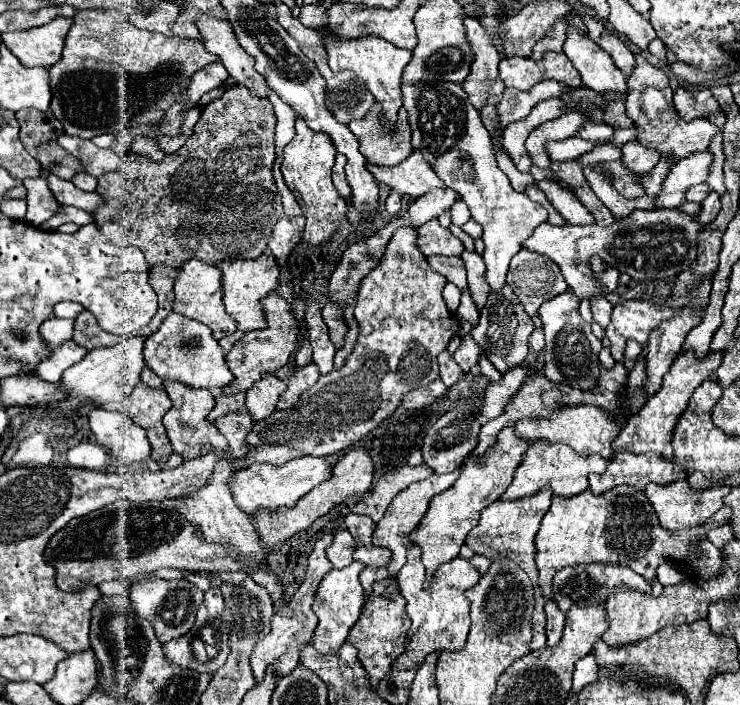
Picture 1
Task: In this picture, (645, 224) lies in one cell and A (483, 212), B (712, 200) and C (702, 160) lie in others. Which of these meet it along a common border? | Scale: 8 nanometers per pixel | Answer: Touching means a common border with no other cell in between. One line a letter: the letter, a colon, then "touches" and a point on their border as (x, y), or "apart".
A: touches (532, 232)
B: touches (697, 221)
C: touches (666, 207)

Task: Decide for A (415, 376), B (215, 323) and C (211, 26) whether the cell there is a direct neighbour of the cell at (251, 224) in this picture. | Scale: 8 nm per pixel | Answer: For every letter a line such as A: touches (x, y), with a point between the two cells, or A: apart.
A: apart
B: touches (200, 260)
C: touches (250, 91)

